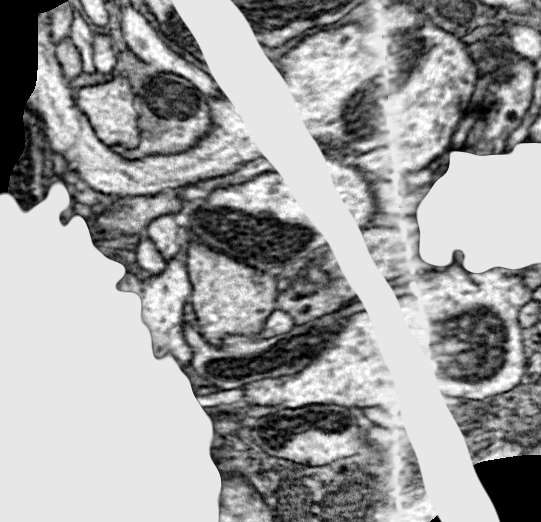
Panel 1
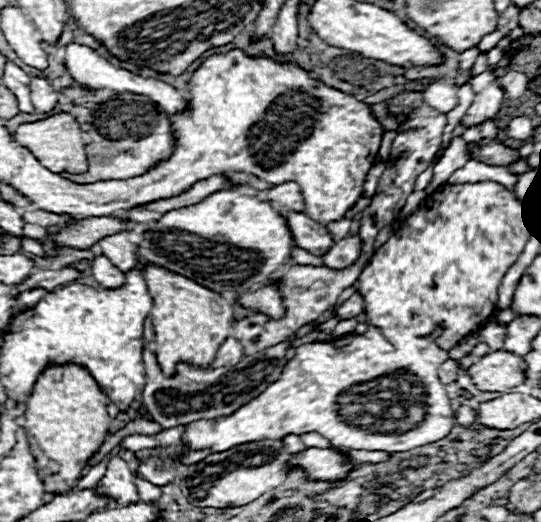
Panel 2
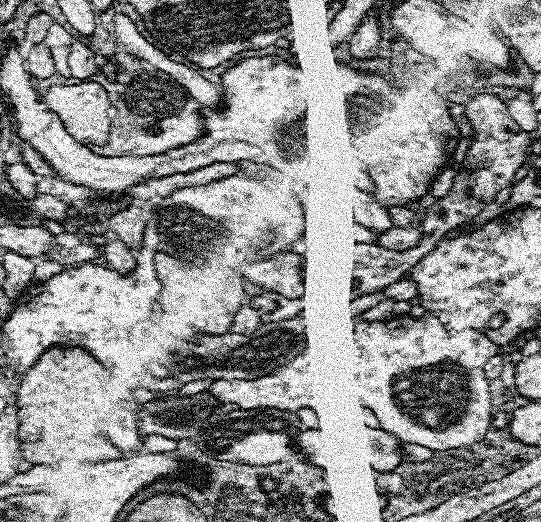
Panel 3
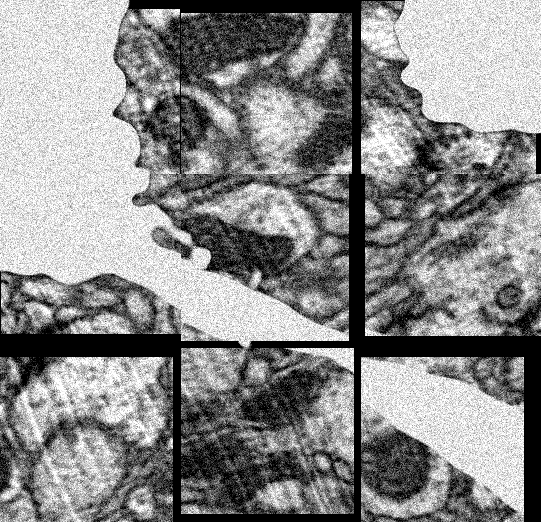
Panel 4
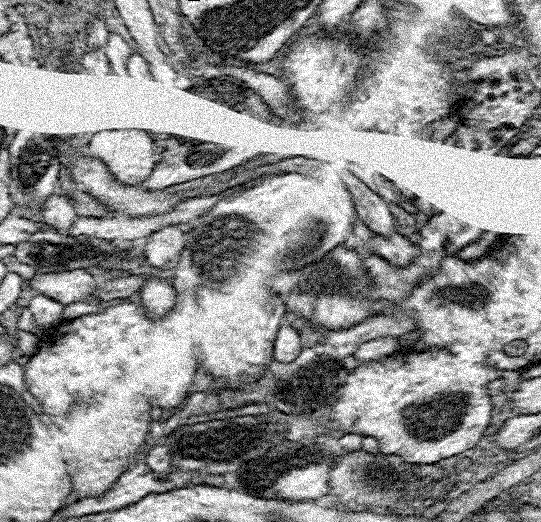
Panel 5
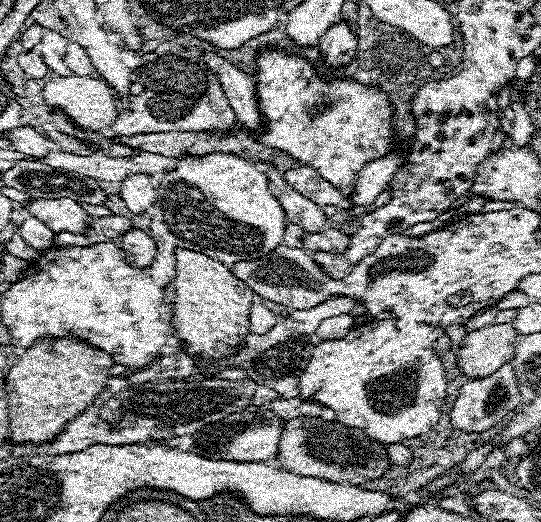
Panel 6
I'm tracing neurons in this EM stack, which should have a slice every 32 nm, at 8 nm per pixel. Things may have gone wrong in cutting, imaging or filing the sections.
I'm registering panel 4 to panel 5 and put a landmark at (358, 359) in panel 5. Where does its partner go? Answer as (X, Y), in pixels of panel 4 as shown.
(332, 370)

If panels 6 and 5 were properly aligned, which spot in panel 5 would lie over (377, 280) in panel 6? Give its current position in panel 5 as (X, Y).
(435, 311)

